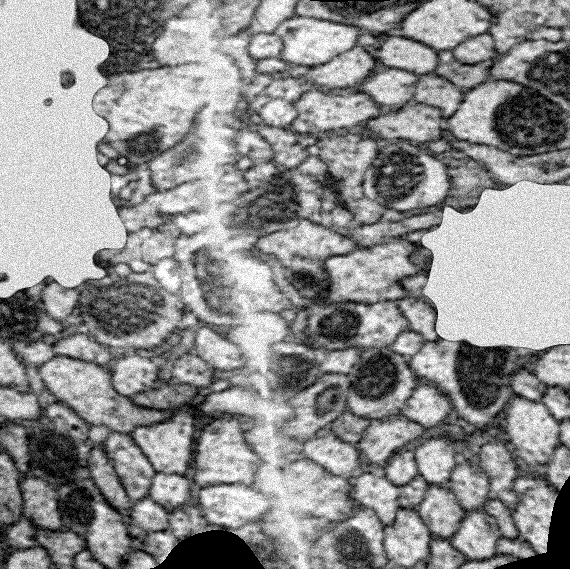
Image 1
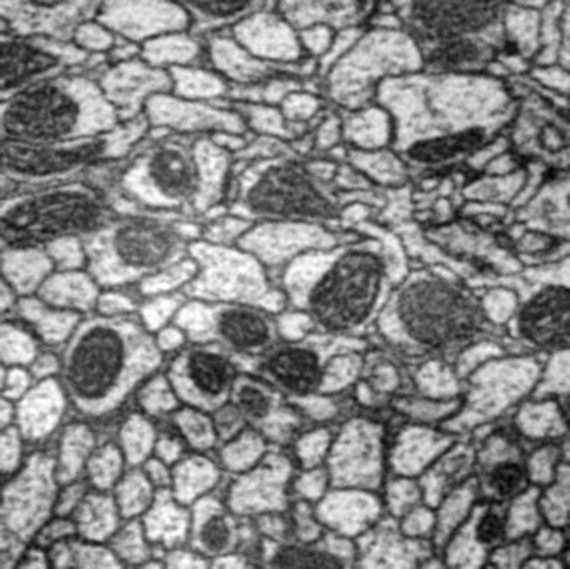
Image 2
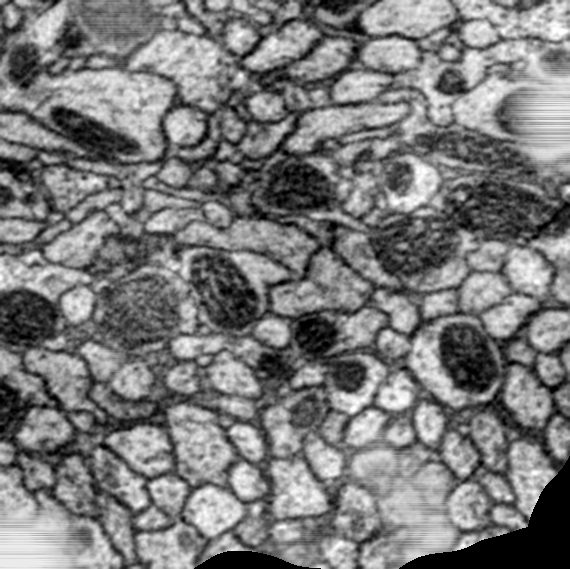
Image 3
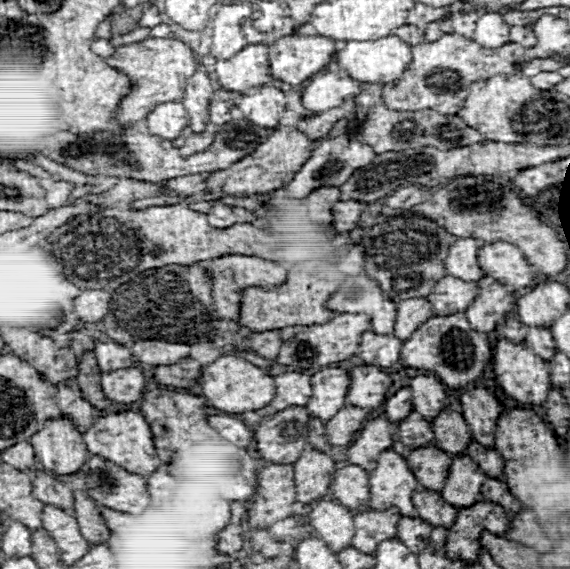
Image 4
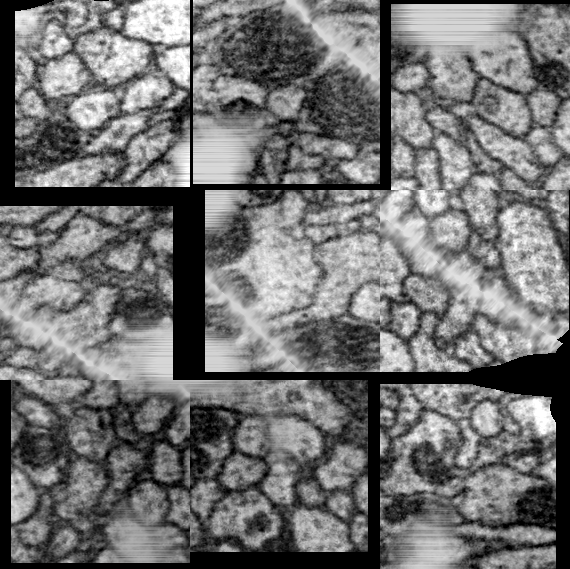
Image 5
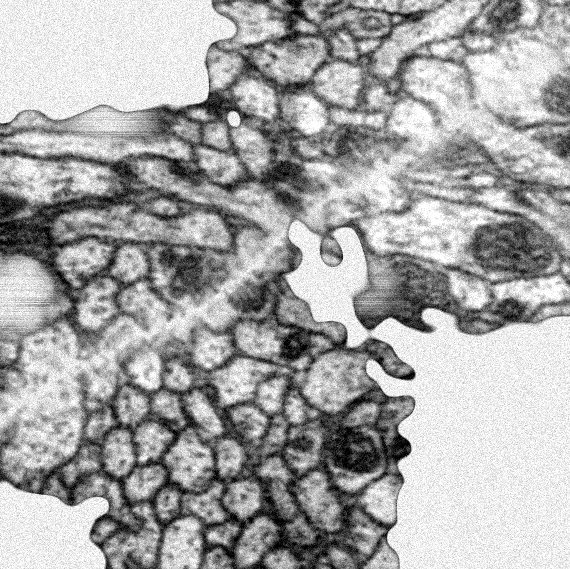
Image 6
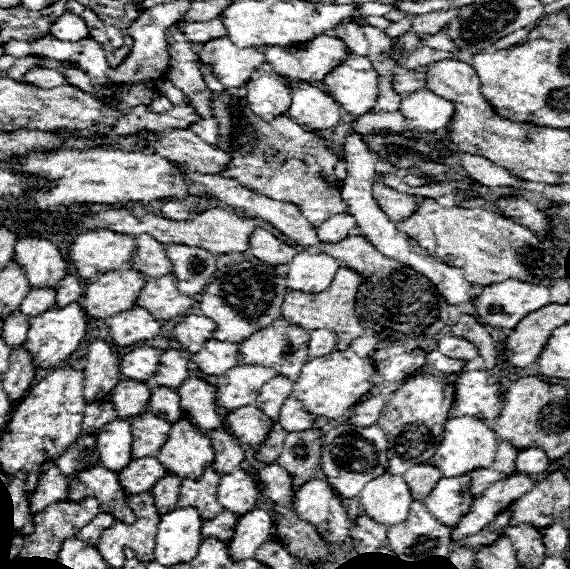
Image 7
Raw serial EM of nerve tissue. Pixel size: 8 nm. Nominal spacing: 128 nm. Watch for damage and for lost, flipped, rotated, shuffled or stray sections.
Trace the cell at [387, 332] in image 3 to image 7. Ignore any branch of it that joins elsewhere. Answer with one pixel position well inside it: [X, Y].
[218, 358]

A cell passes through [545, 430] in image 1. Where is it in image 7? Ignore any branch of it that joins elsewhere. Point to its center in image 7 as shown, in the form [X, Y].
[56, 334]

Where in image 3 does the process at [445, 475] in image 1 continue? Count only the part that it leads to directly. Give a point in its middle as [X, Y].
[429, 424]

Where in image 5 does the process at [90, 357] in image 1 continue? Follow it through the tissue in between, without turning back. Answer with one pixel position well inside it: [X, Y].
[295, 159]

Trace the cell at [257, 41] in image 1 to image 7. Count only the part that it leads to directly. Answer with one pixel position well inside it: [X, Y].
[354, 37]

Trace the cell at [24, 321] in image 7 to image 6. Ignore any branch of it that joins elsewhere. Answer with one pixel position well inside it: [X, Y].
[7, 344]

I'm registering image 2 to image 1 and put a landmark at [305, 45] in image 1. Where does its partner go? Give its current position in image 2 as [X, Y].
[265, 37]

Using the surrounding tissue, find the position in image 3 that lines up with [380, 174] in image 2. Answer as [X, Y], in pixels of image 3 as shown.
[189, 174]

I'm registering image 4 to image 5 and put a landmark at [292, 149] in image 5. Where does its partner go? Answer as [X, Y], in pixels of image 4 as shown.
[105, 350]

